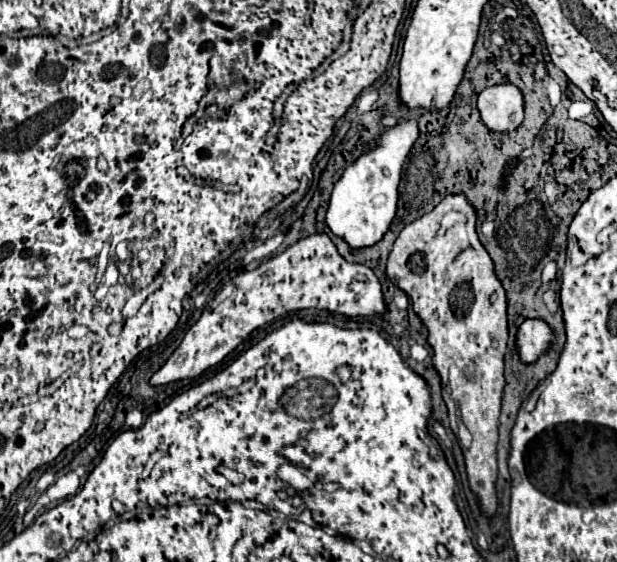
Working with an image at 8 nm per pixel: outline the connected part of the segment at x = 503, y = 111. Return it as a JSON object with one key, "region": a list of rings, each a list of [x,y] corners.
{"region":[[[510,83],[486,87],[478,95],[478,111],[488,129],[500,133],[514,131],[524,119],[522,93]]]}

